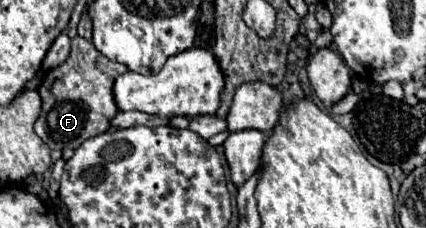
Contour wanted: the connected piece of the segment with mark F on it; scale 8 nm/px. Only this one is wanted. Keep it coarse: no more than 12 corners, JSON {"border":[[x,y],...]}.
{"border":[[75,37],[39,87],[53,151],[105,133],[125,65]]}

